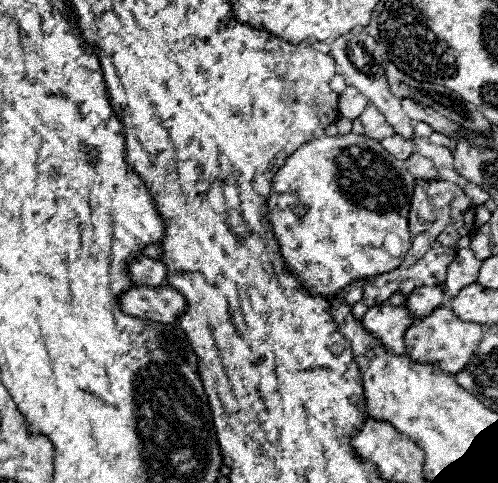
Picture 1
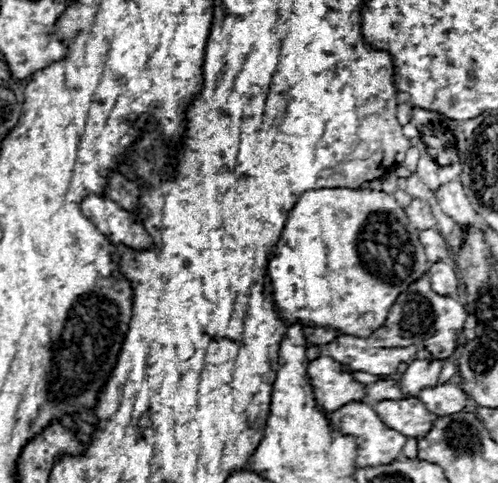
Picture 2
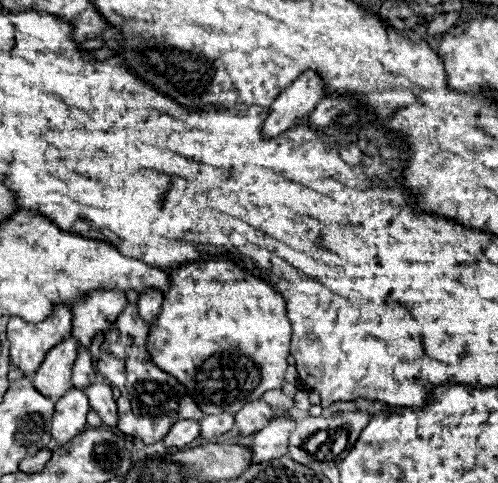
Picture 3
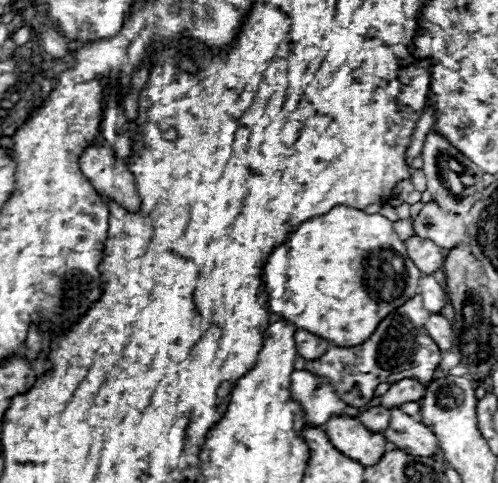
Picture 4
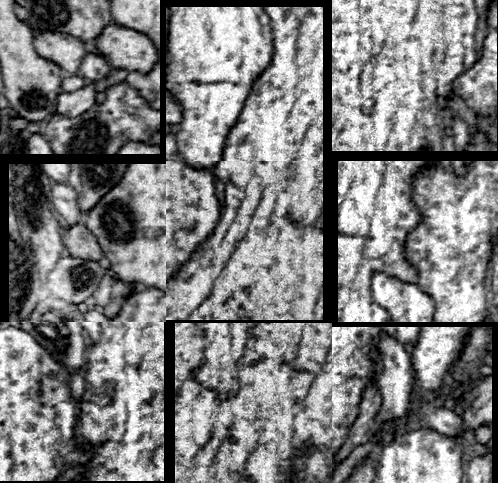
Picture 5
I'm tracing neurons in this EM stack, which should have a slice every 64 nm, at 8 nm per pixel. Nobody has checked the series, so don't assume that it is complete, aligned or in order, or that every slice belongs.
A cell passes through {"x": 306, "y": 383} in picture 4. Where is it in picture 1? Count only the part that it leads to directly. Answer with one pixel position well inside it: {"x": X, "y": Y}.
{"x": 388, "y": 324}

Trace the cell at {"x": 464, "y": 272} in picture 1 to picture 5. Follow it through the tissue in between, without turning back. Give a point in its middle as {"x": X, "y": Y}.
{"x": 71, "y": 103}

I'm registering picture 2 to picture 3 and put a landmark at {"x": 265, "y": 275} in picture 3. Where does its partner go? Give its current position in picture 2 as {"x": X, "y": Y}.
{"x": 280, "y": 221}

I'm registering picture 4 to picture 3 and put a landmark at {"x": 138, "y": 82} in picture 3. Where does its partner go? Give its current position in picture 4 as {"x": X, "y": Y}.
{"x": 81, "y": 339}

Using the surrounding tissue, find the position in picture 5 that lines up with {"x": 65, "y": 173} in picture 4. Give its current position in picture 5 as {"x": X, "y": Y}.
{"x": 444, "y": 295}

